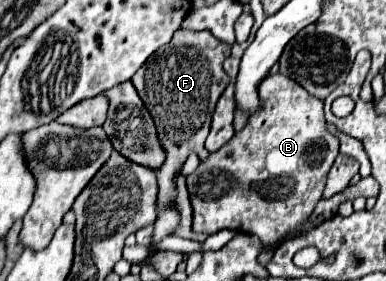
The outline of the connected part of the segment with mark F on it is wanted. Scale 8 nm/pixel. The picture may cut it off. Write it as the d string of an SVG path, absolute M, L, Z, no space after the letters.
M177 30L169 44L159 48L149 60L139 68L133 76L133 84L145 102L147 110L153 116L153 122L159 130L159 142L165 150L165 164L157 170L159 194L157 194L157 220L153 242L171 236L173 230L179 226L179 212L173 206L173 198L177 192L177 176L181 166L189 158L189 154L197 154L199 160L207 160L205 138L211 128L211 116L217 104L217 98L229 84L229 76L223 72L223 62L229 56L231 46L219 42L209 30L191 32L191 30Z

